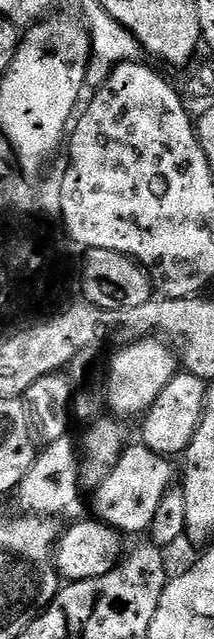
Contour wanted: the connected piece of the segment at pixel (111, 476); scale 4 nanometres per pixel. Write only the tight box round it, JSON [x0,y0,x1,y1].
[92,442,179,534]

